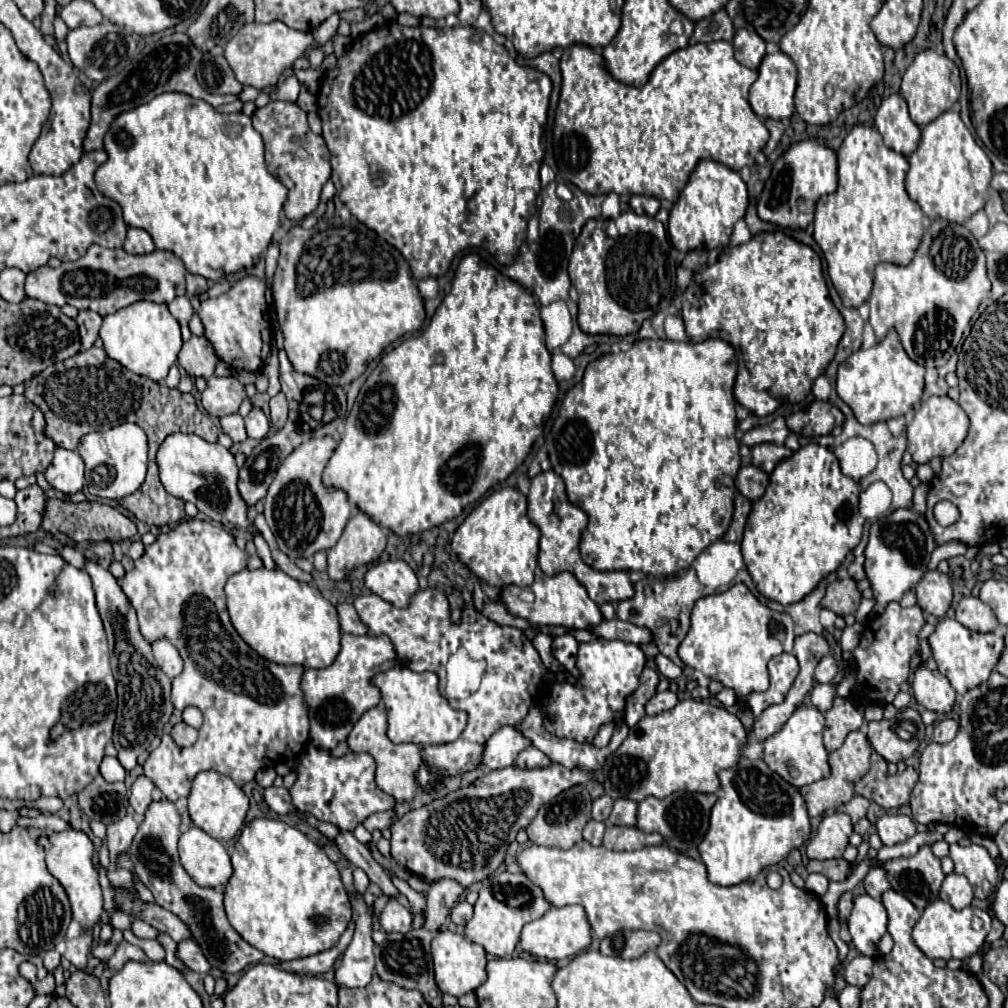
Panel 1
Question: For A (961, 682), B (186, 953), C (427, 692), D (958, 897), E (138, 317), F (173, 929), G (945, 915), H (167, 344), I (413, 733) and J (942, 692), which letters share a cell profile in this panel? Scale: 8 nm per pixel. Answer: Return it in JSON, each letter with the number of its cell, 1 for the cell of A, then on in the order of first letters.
{"A":1,"B":2,"C":3,"D":4,"E":5,"F":6,"G":7,"H":5,"I":3,"J":8}

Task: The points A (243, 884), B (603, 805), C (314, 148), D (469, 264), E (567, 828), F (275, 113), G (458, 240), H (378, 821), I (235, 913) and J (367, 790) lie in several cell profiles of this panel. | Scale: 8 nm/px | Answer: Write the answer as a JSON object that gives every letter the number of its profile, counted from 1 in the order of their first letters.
{"A":1,"B":2,"C":3,"D":4,"E":5,"F":3,"G":6,"H":7,"I":1,"J":8}

